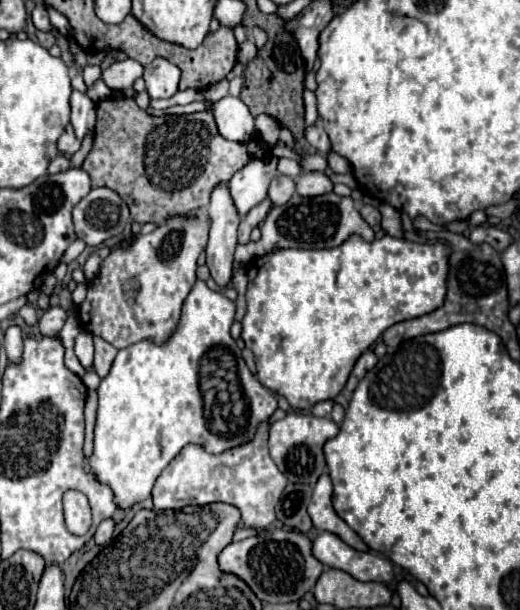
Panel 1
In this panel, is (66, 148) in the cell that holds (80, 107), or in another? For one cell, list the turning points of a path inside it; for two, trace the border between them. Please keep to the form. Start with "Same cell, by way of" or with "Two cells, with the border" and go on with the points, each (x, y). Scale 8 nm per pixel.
Two cells, with the border (70, 124), (74, 127), (74, 132), (76, 133), (76, 136), (79, 138), (80, 141), (82, 141)

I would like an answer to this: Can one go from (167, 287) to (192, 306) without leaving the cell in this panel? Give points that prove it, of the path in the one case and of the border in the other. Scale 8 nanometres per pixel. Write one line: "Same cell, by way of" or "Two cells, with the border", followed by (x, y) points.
Two cells, with the border (118, 350), (130, 347), (133, 343), (138, 343), (142, 340), (153, 340), (158, 344), (167, 341), (179, 322), (183, 301), (191, 292), (197, 279)

